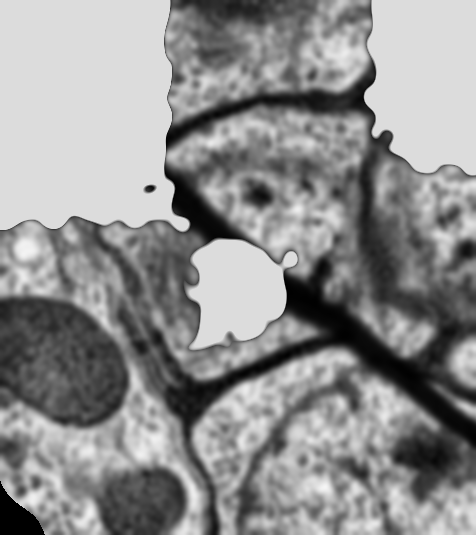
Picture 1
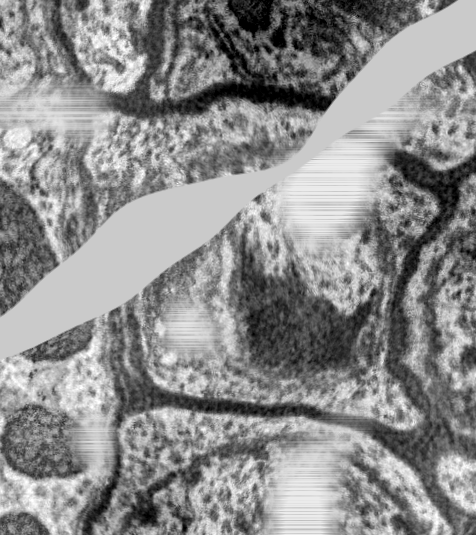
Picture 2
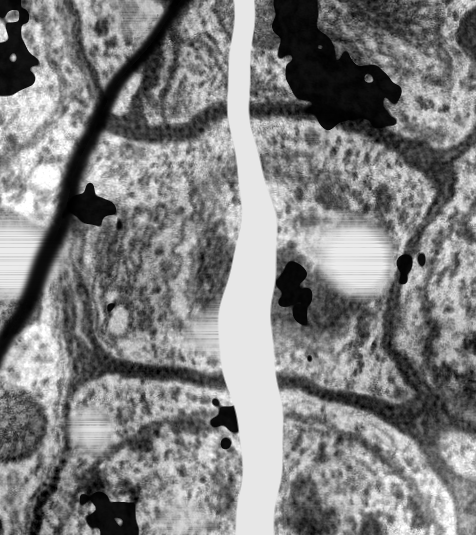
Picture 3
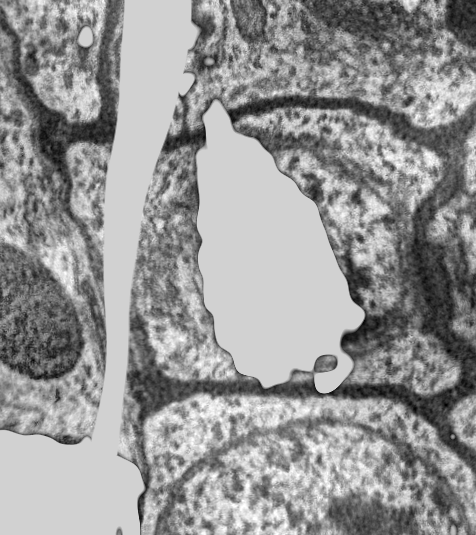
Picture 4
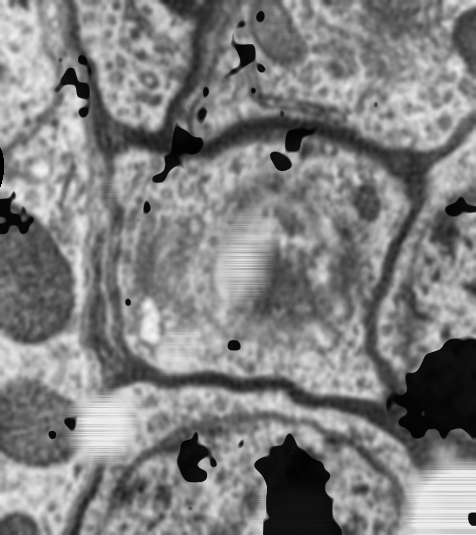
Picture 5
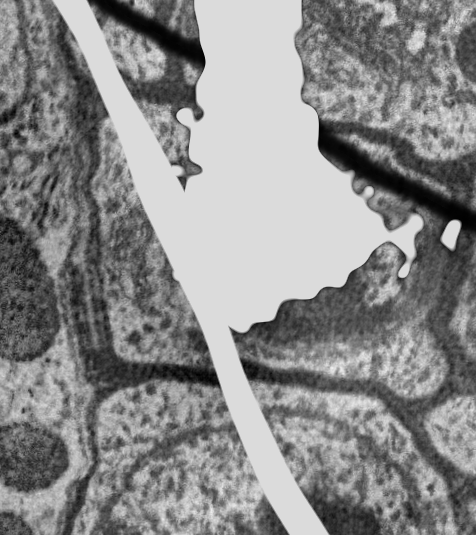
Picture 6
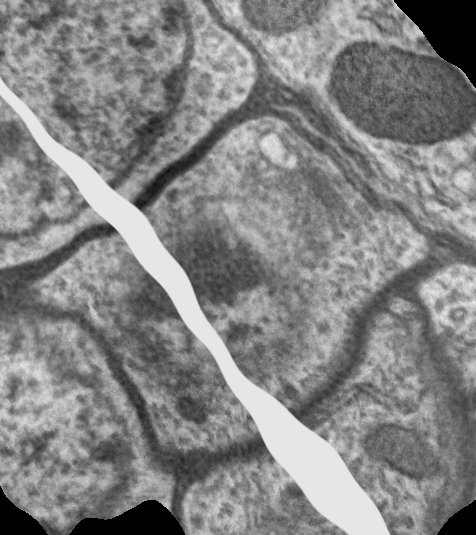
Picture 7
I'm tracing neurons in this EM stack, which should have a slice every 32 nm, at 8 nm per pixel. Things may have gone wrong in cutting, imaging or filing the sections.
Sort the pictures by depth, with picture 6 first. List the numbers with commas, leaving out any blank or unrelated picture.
6, 4, 1, 2, 3, 7, 5

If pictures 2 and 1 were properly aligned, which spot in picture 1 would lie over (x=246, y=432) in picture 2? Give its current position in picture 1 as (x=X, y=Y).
(x=322, y=371)

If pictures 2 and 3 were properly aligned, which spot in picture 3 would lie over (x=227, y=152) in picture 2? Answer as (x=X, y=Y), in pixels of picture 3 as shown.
(x=219, y=163)

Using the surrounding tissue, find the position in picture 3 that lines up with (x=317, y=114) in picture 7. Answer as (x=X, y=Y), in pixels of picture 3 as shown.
(x=62, y=309)

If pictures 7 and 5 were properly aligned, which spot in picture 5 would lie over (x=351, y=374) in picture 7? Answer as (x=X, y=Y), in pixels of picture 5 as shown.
(x=255, y=114)

